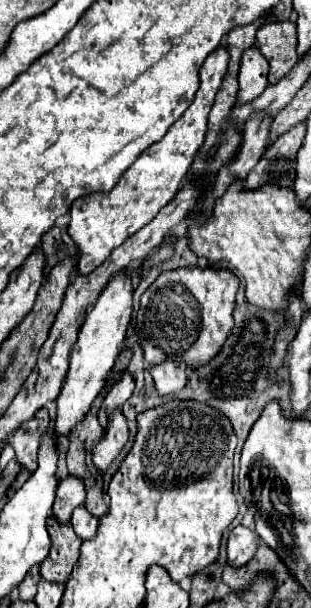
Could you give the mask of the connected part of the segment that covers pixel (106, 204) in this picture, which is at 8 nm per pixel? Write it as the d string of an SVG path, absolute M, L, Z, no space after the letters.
M219 46L213 54L207 56L199 76L201 88L197 90L197 98L189 106L189 110L169 128L169 132L155 144L151 144L121 176L117 186L109 192L91 192L81 200L75 200L71 206L71 222L69 234L79 246L79 274L89 274L97 266L101 266L111 252L121 246L129 236L133 236L139 228L149 224L163 206L167 206L177 190L181 188L189 166L193 164L199 148L205 142L209 112L215 102L215 94L221 88L223 76L229 66L229 50Z

